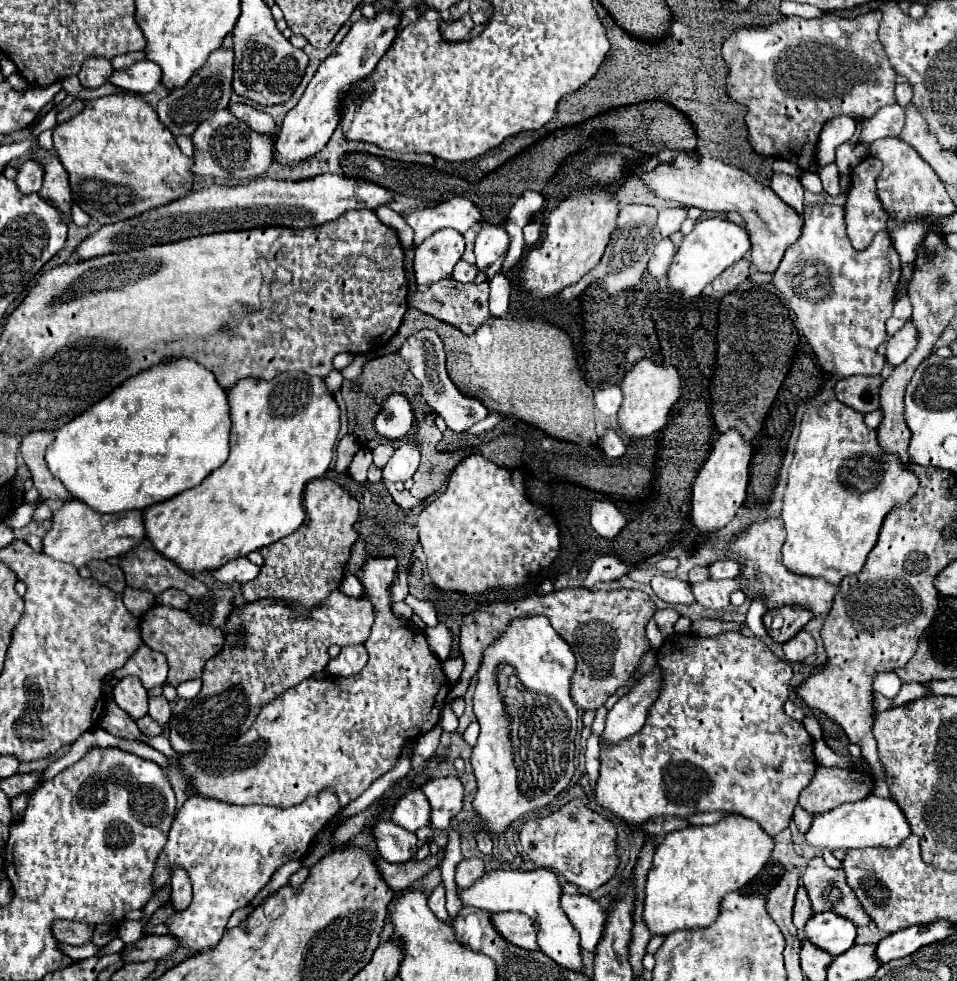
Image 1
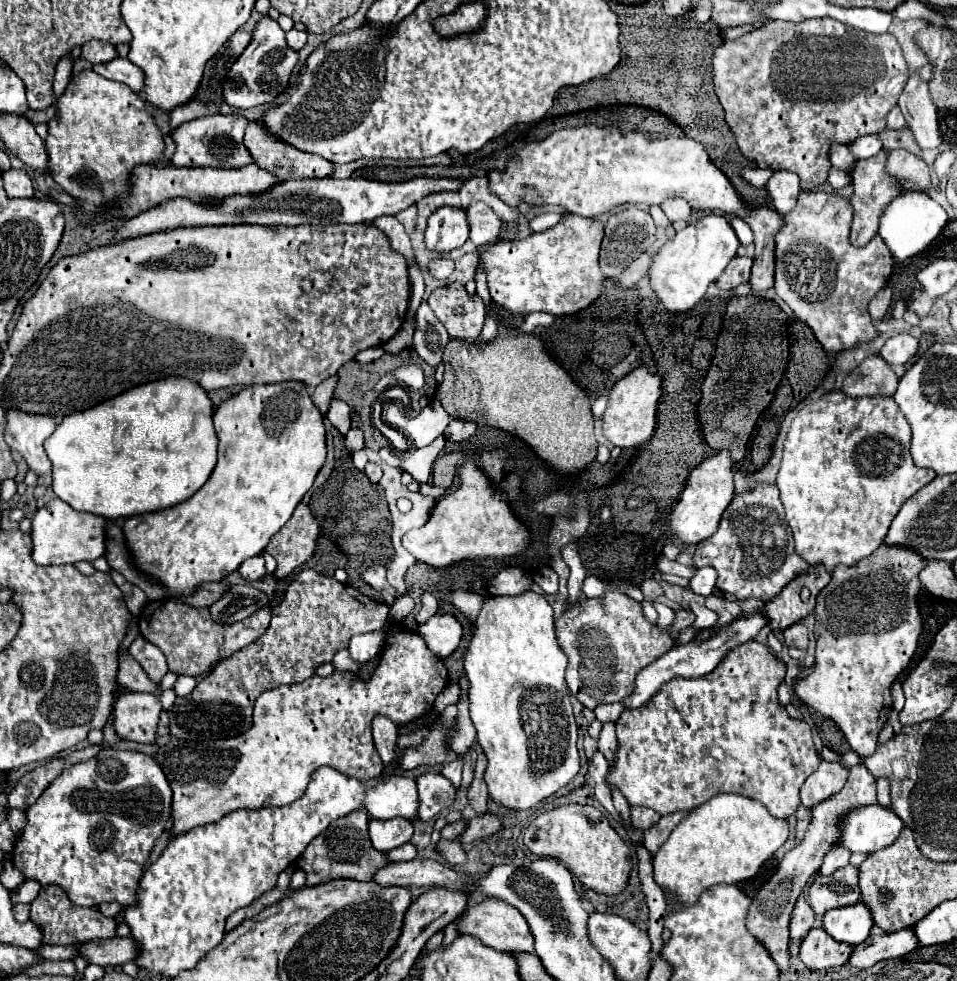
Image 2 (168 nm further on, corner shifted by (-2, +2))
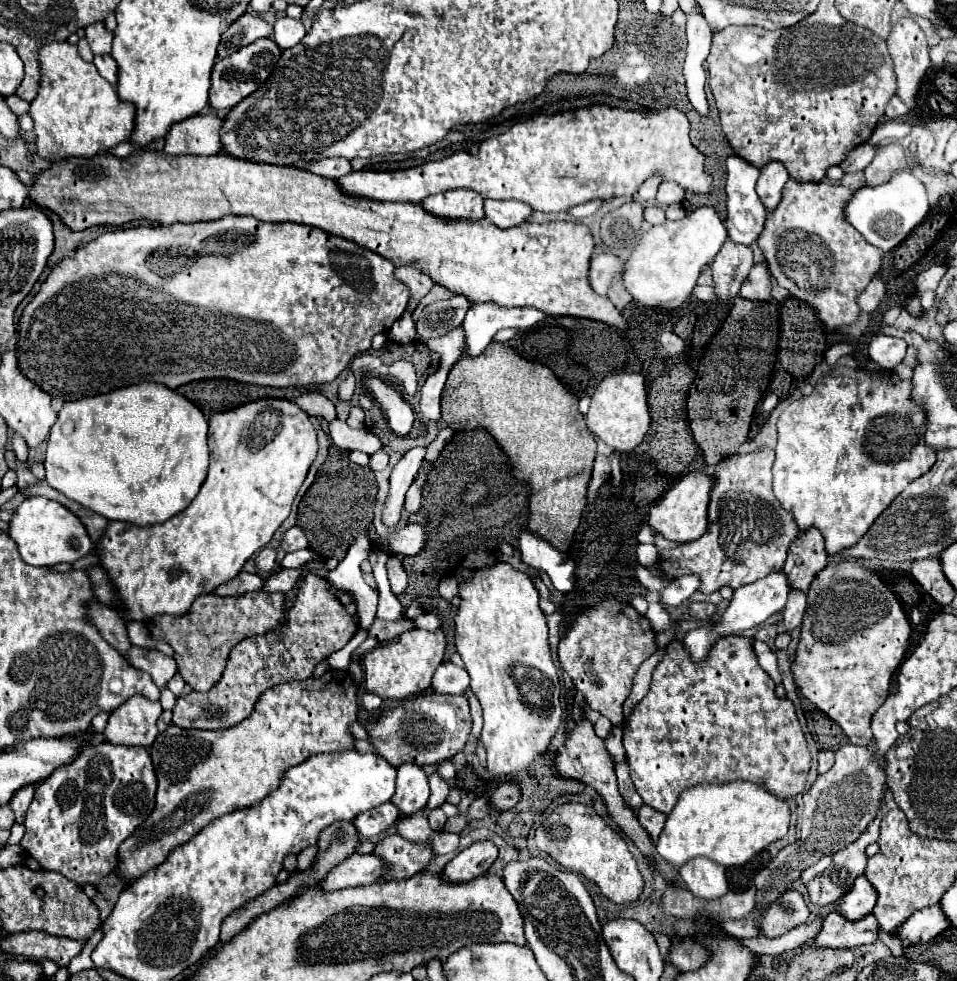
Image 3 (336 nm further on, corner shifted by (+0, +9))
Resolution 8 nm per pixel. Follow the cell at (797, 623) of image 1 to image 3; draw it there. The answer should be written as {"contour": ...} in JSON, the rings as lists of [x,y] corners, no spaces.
{"contour":[[[813,527],[799,535],[799,539],[789,547],[785,561],[785,575],[791,589],[807,593],[817,573],[827,565],[827,551],[823,535]]]}

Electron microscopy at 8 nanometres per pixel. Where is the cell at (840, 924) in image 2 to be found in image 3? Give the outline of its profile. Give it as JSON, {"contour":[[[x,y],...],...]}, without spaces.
{"contour":[[[861,875],[853,889],[843,895],[837,903],[835,903],[835,911],[839,911],[841,917],[845,917],[847,921],[861,921],[863,917],[867,917],[873,907],[875,907],[875,889],[871,887],[871,883]]]}

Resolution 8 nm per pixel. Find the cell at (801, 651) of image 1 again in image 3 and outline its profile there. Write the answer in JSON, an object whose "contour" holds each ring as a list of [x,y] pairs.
{"contour":[[[791,591],[789,593],[789,601],[785,605],[785,611],[783,611],[783,625],[787,627],[787,631],[793,631],[795,627],[801,625],[803,615],[805,615],[805,607],[807,607],[805,593]]]}

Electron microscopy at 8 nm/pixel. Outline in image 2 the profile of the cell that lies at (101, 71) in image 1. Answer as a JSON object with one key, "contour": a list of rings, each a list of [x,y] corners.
{"contour":[[[93,40],[93,42],[85,42],[81,56],[89,60],[91,64],[101,64],[101,62],[111,62],[113,58],[117,58],[117,50],[109,42]]]}

